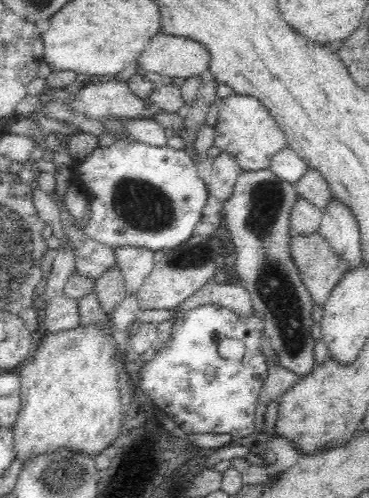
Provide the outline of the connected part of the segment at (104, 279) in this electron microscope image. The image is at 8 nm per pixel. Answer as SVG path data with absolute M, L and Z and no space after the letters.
M118 265L103 273L94 286L95 295L107 314L113 314L114 308L126 297L123 274Z

